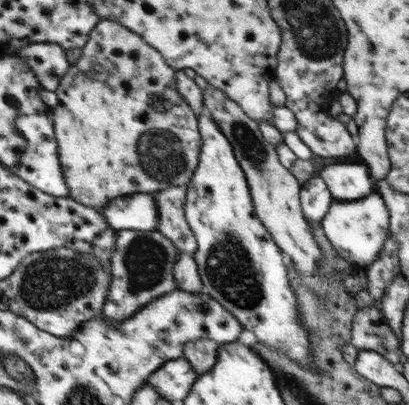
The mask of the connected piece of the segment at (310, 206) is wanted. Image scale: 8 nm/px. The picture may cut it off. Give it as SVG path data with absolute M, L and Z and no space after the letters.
M313 176L305 182L301 199L306 218L312 222L321 222L333 202L333 196L321 176Z

